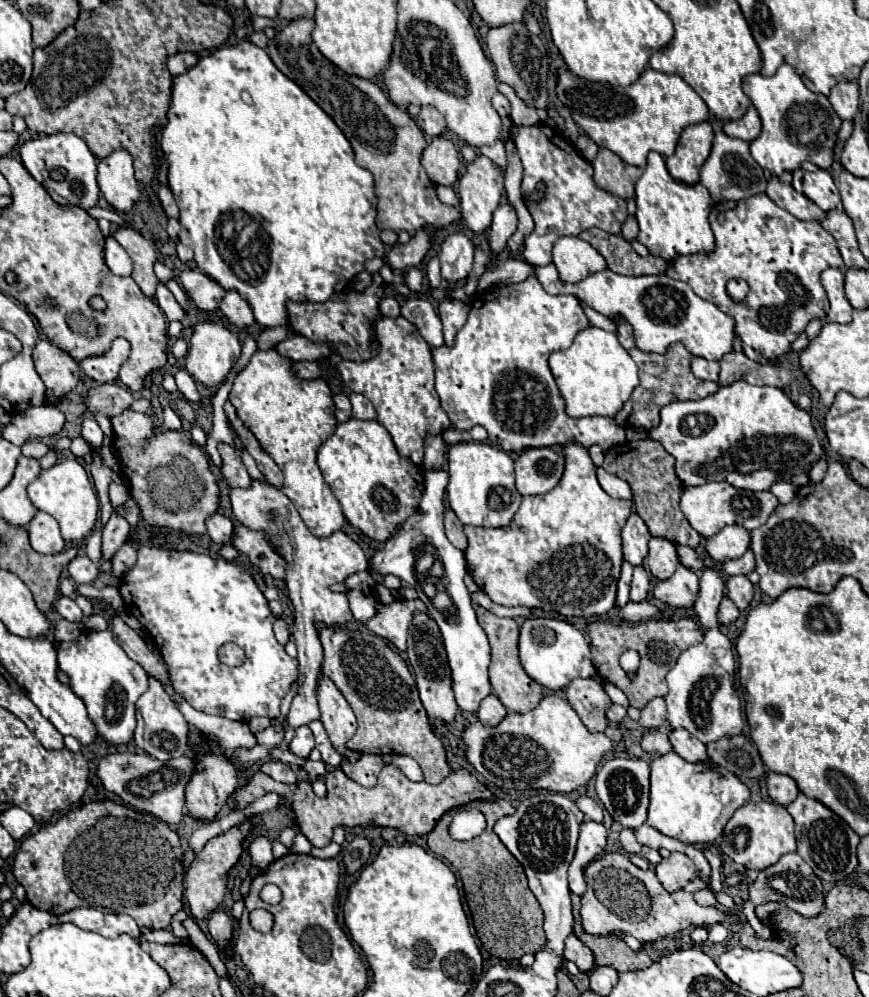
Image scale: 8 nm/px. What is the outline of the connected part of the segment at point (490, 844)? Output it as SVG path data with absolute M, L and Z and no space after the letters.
M502 798L474 800L462 806L462 810L472 810L472 808L480 810L488 822L486 830L478 838L470 842L452 840L448 836L448 824L452 820L454 810L450 810L438 820L436 828L428 834L426 838L428 848L436 856L446 858L460 872L466 904L470 908L476 934L490 956L500 960L518 960L524 954L536 954L546 944L546 934L542 928L542 922L544 922L542 906L538 904L536 896L530 892L528 880L520 862L506 850L500 838L492 832L494 822L506 814L512 814L514 808L508 800L502 800Z

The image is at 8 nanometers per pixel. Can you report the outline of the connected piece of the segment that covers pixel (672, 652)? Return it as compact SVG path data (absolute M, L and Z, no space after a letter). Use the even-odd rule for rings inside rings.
M650 618L640 624L628 624L628 622L612 624L606 620L598 620L598 622L590 624L590 640L592 640L594 666L596 666L598 674L604 676L604 680L614 682L618 688L622 688L624 694L628 696L630 706L636 706L638 710L642 710L650 700L654 700L658 696L664 698L668 694L666 674L670 672L670 668L674 668L678 656L686 648L704 640L704 634L702 634L700 626L690 618L682 618L682 620ZM630 648L640 654L640 668L638 668L638 676L634 680L628 680L624 670L618 664L620 654Z

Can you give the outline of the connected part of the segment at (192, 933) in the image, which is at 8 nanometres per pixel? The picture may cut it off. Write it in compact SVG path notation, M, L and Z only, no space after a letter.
M192 916L186 918L184 928L188 930L188 936L190 936L192 944L206 956L206 960L210 962L210 966L214 968L214 972L216 972L220 978L222 978L222 976L228 976L228 970L226 970L226 966L224 966L224 962L222 962L222 958L220 958L220 954L218 954L218 948L202 934L202 930L198 928L198 924L196 924L196 920L194 920Z

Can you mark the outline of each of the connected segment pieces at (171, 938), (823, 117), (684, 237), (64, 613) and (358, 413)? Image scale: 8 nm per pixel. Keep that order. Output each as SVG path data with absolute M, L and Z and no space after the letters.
M151 930L146 934L140 934L138 941L140 943L149 941L160 942L160 944L176 944L176 942L182 942L182 944L186 942L186 944L190 944L190 942L184 940L184 938L176 938L170 930Z
M782 64L782 68L768 78L762 74L746 76L746 80L742 80L742 90L756 106L762 120L760 136L750 142L750 154L760 168L780 176L782 172L800 168L806 158L820 168L830 168L834 160L834 142L842 120L830 108L830 100L826 96L810 92L796 70L788 64Z
M658 152L648 154L644 174L636 182L636 220L640 226L638 242L644 244L652 256L674 262L678 256L710 254L714 250L714 234L710 230L708 214L712 206L710 192L698 184L684 184L674 180Z
M62 596L62 598L56 602L56 610L58 610L58 614L60 614L62 618L66 618L66 620L70 620L70 622L80 622L80 620L84 618L84 614L82 614L82 610L76 606L76 602L70 600L70 598L66 598L66 596Z
M350 394L348 396L352 402L352 416L358 420L376 420L376 410L370 400L366 400L362 394Z

